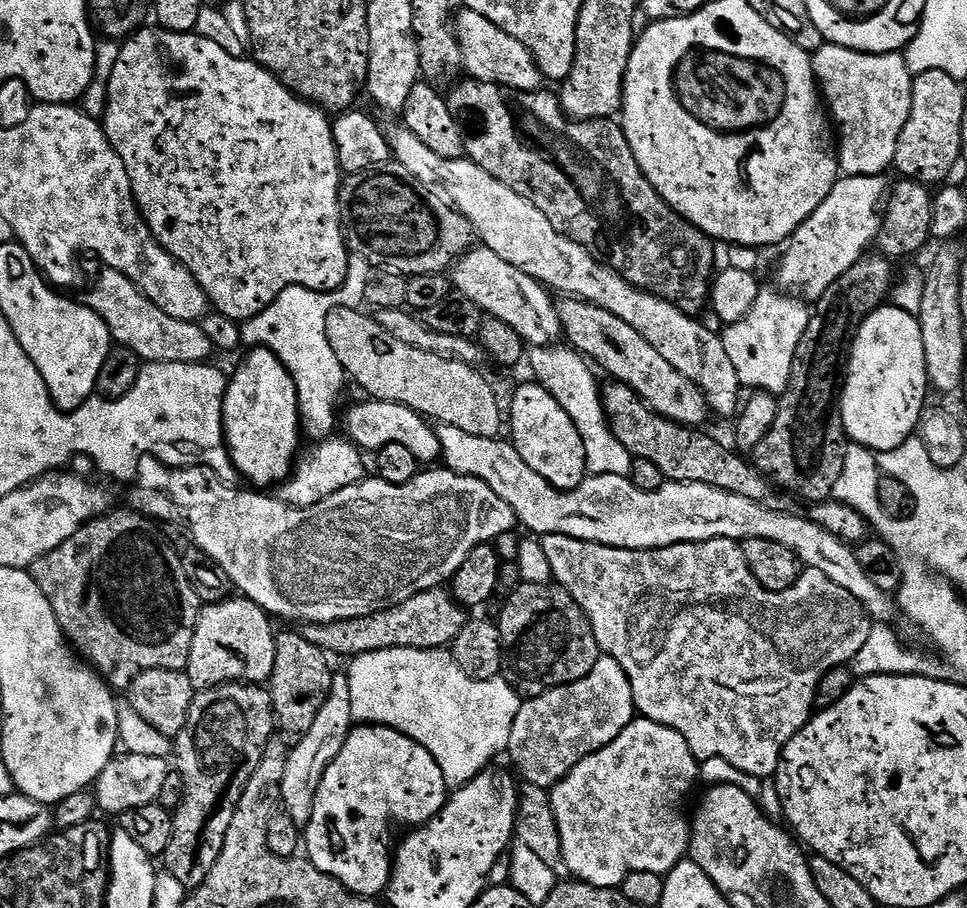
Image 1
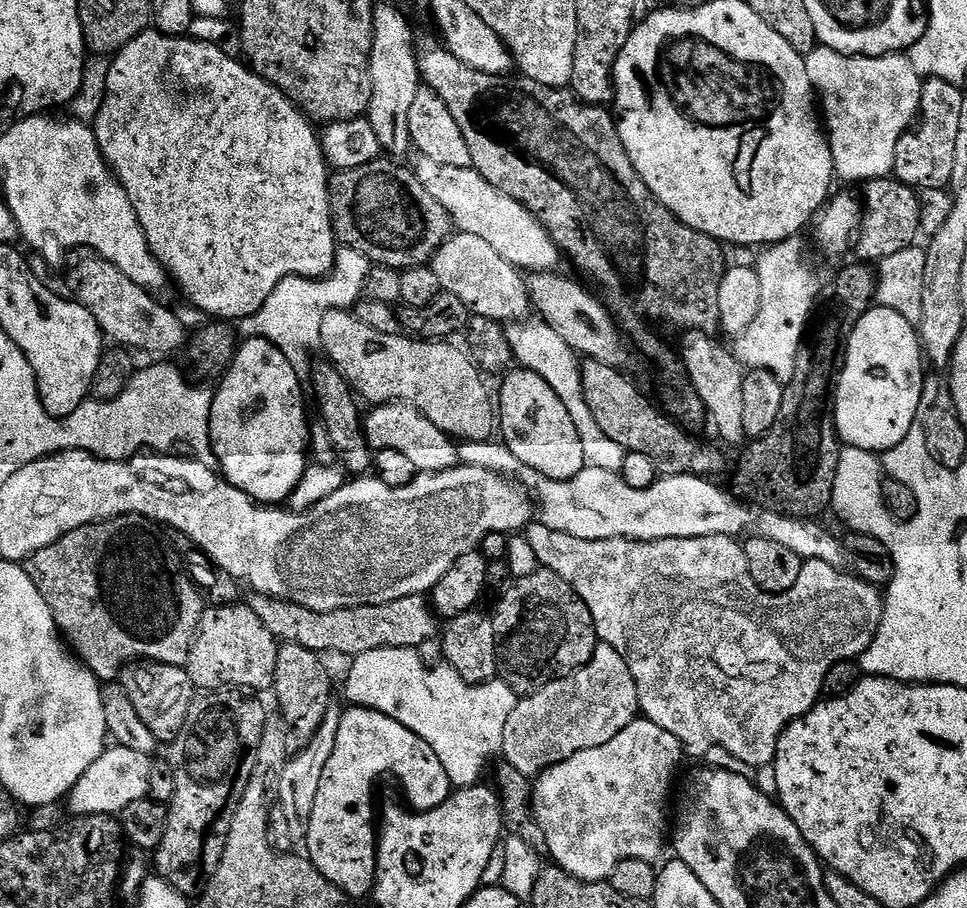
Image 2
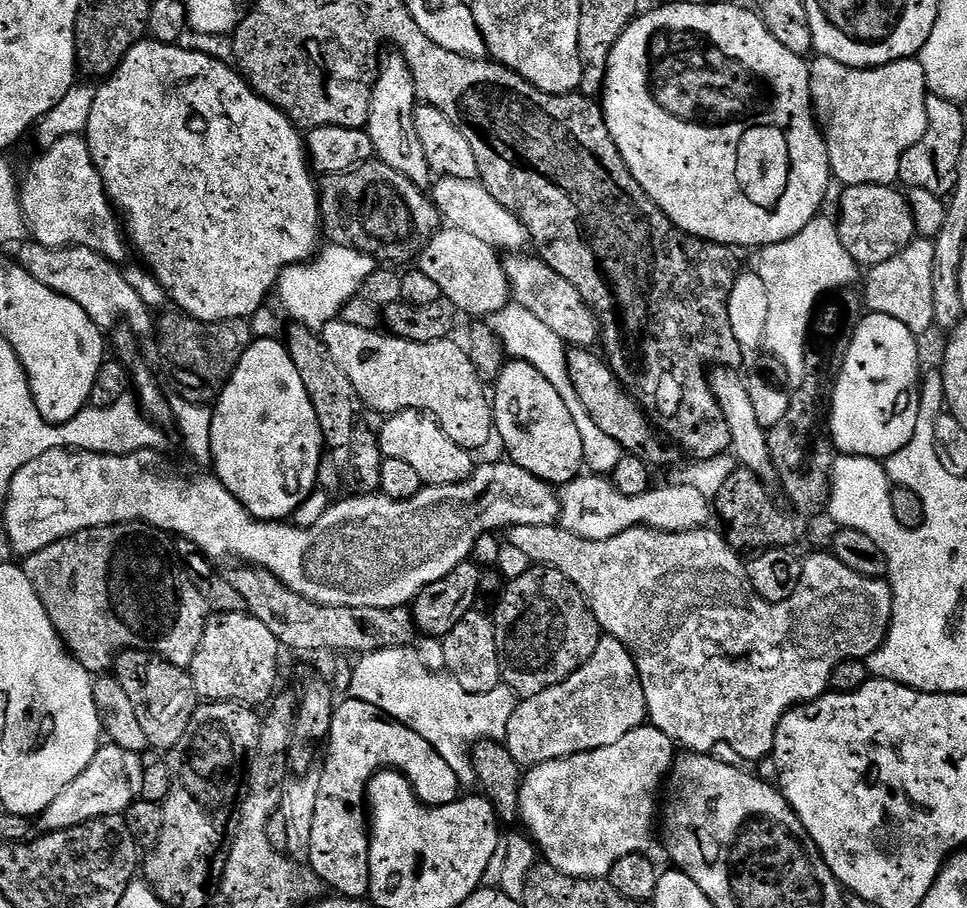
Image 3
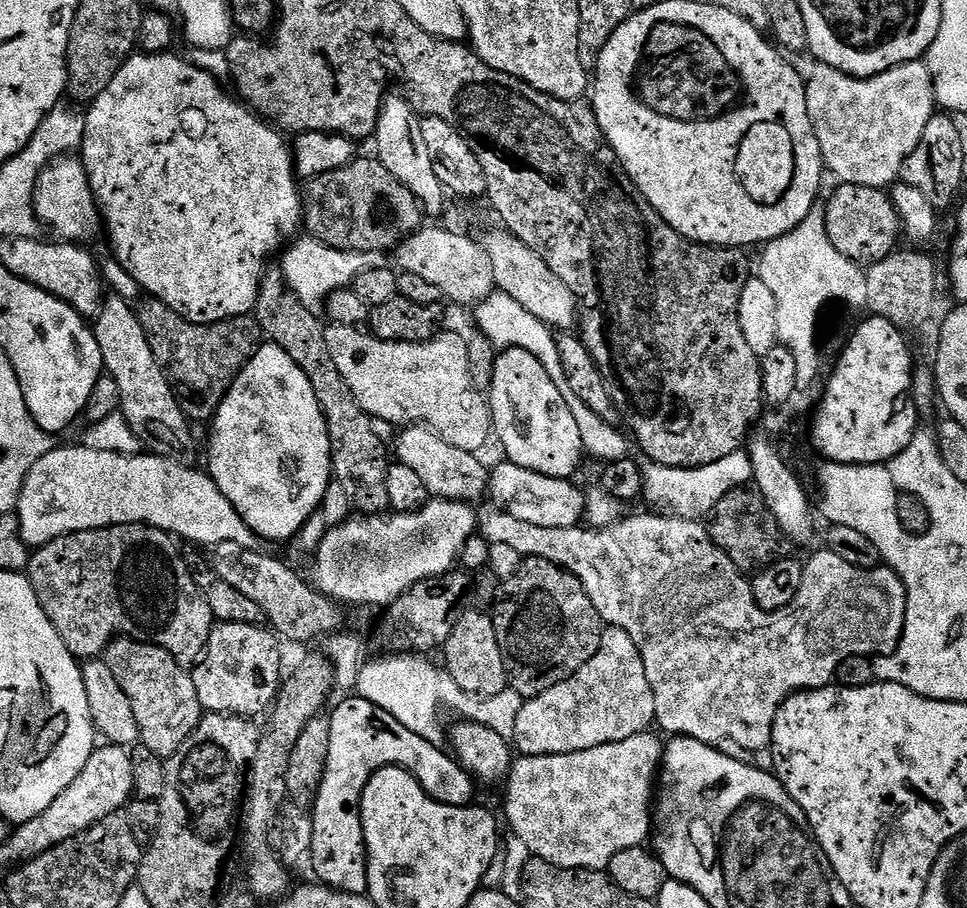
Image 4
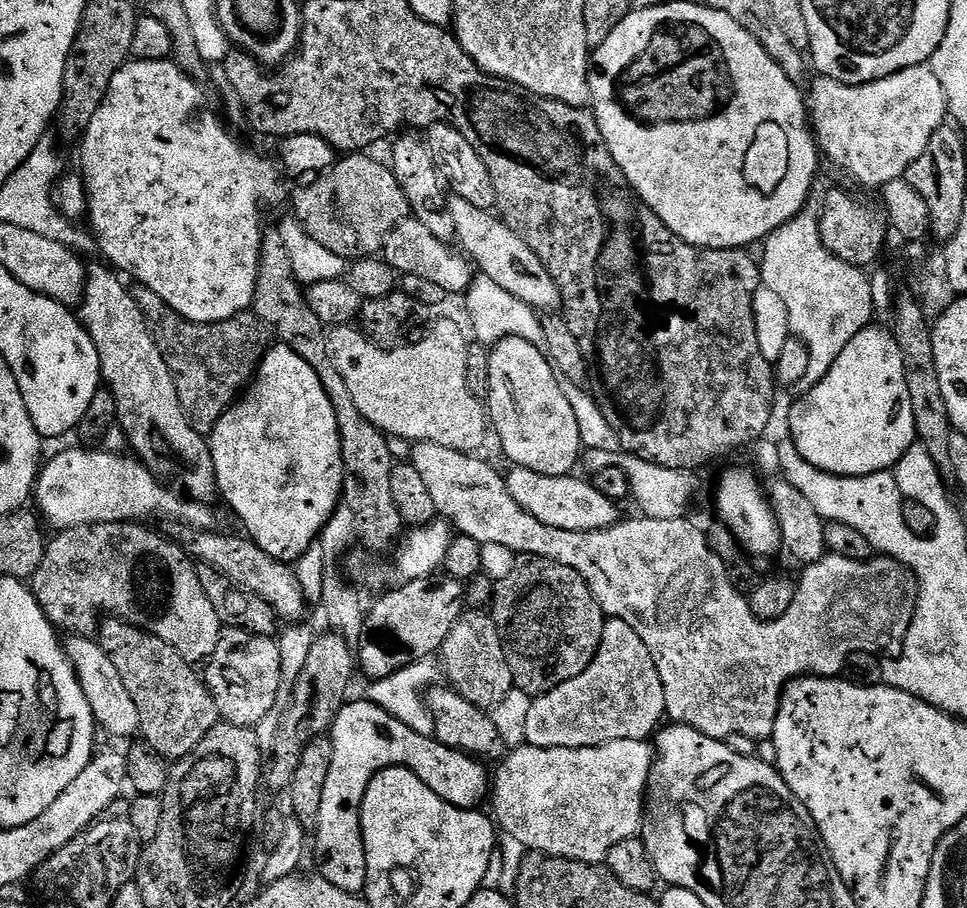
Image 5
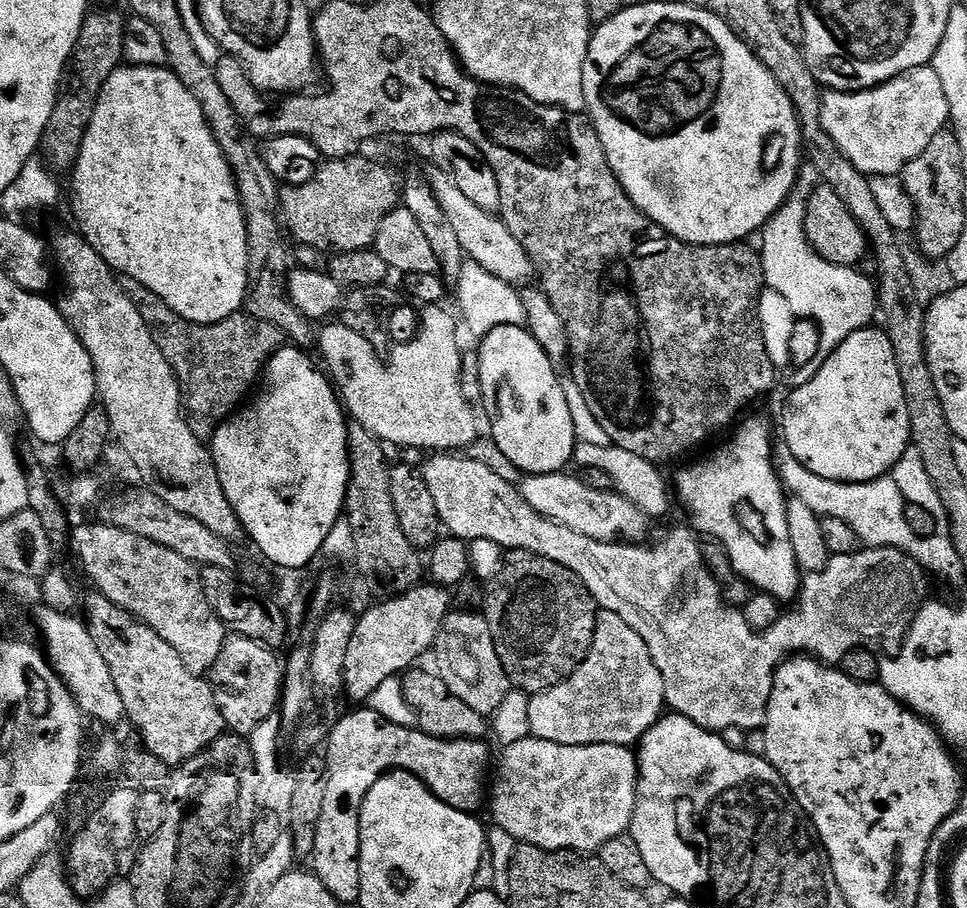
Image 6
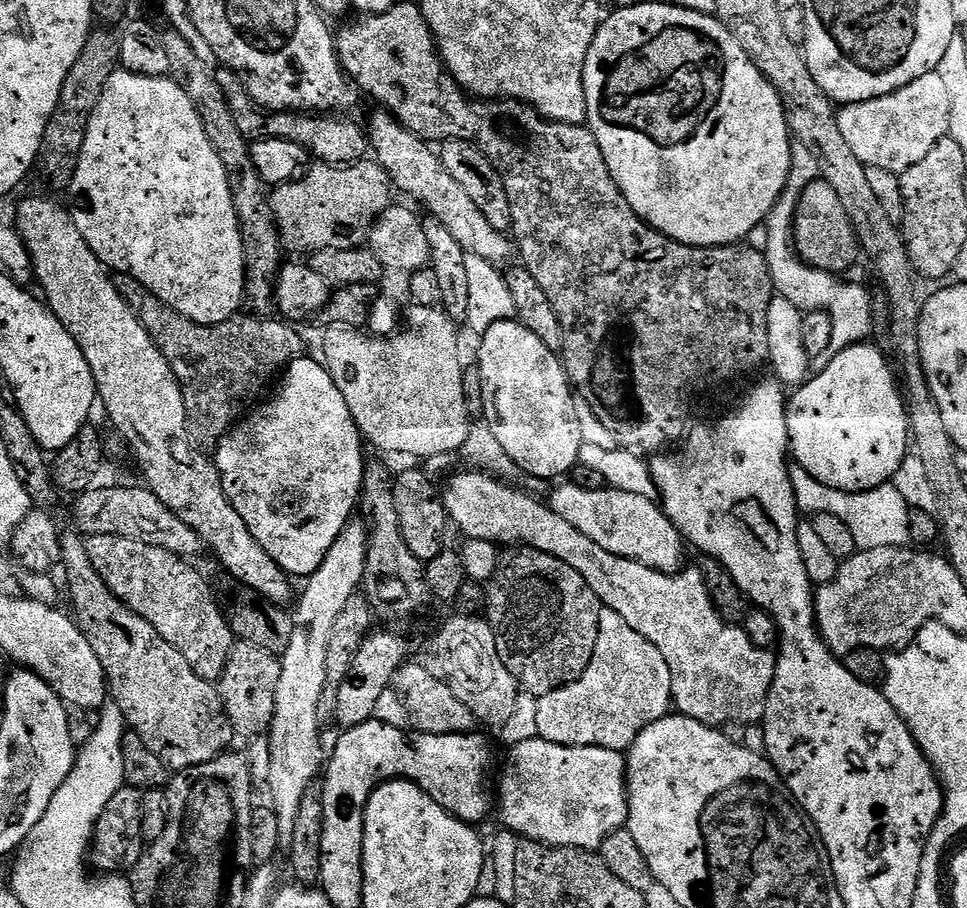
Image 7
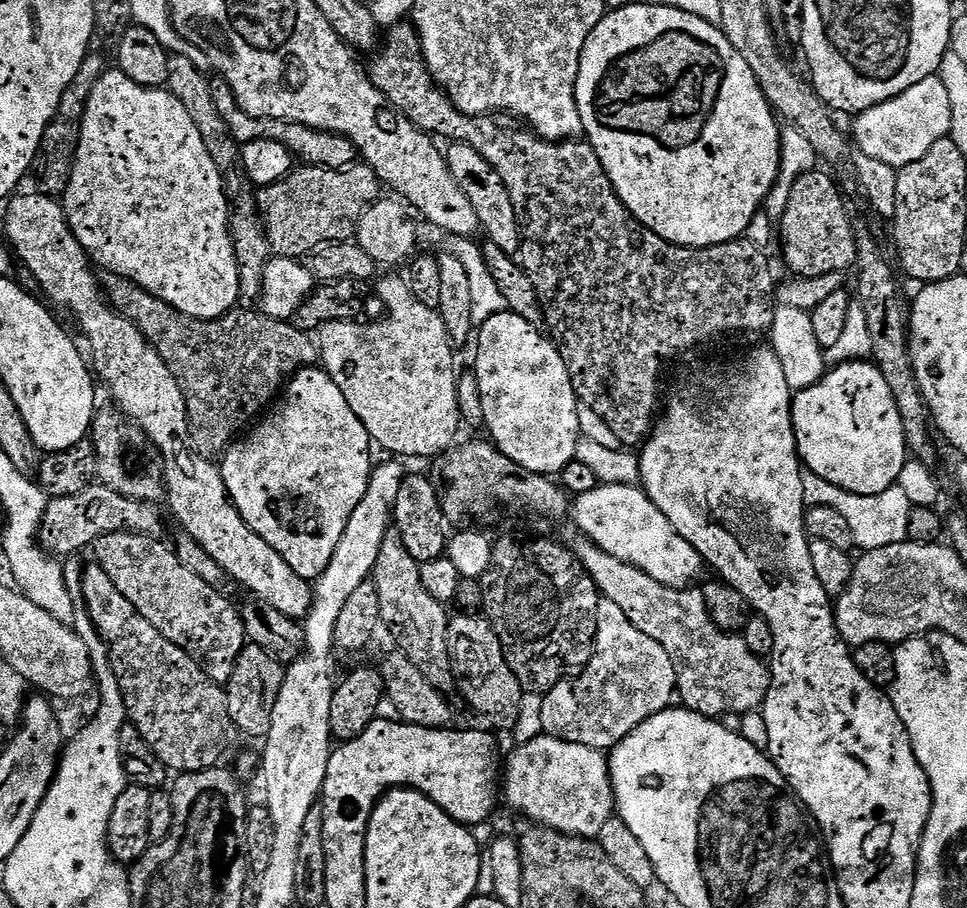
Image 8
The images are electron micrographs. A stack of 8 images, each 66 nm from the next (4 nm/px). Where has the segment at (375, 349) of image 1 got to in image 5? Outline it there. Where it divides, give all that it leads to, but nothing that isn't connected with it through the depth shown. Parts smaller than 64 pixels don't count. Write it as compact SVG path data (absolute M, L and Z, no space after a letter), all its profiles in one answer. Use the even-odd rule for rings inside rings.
M440 320L429 330L425 340L409 348L385 350L371 344L359 327L336 326L328 333L328 349L334 366L338 366L338 374L342 374L354 397L354 406L362 410L362 418L370 421L375 428L389 437L397 436L407 442L434 442L450 450L476 454L484 444L484 435L487 432L489 435L490 421L485 405L474 398L466 386L466 350L470 340L466 332L465 336L454 321Z

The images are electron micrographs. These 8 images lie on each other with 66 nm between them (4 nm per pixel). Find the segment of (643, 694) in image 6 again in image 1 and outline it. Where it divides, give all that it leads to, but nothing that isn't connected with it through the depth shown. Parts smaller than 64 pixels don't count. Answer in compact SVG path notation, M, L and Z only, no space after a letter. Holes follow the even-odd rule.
M601 654L598 662L594 662L594 670L590 670L586 678L573 684L563 684L561 688L550 688L541 696L525 699L521 703L518 718L514 718L514 730L510 730L506 756L507 759L512 759L511 767L518 776L520 771L519 779L523 783L550 790L562 778L566 778L566 774L570 774L570 770L574 770L578 762L614 742L614 738L618 738L618 734L626 730L626 726L632 723L636 715L636 703L630 690L630 678L626 678L626 670L622 670L622 666L614 658Z

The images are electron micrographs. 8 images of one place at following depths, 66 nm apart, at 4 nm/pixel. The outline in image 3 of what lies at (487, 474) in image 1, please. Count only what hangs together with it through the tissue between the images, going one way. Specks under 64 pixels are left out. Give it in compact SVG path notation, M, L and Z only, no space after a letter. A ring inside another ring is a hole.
M581 474L559 489L559 527L574 533L578 538L605 540L614 538L631 528L657 528L660 532L685 532L702 528L714 516L709 497L690 486L673 482L669 488L653 486L638 498L626 498L612 485L611 479L600 474Z

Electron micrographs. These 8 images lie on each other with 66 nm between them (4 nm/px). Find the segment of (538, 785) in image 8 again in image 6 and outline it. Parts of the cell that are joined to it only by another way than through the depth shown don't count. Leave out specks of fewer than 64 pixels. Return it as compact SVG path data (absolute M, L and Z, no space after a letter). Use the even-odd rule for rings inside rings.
M529 734L522 742L514 742L503 749L500 765L494 768L494 783L490 788L490 808L495 827L506 830L520 844L529 844L535 848L542 848L546 852L578 852L581 854L599 853L600 847L610 838L625 835L632 827L634 810L636 809L636 773L638 771L638 756L631 747L623 748L613 744L595 744L594 746L562 746L558 742L546 742Z

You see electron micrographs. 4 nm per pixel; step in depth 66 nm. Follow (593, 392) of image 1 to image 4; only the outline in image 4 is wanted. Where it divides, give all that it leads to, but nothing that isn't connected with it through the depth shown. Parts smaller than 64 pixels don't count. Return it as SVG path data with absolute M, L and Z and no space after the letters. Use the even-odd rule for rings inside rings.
M493 290L486 299L475 305L474 312L476 312L475 327L482 334L486 334L486 338L490 338L490 342L496 345L497 349L530 350L530 354L534 354L534 358L538 358L538 362L542 362L542 366L546 366L546 374L550 374L554 386L558 386L558 390L562 390L562 398L566 398L566 406L570 406L570 414L574 414L574 418L578 421L578 430L582 434L584 450L589 457L593 456L594 459L600 460L599 462L607 462L623 460L629 455L629 437L619 427L616 429L615 423L598 418L598 414L594 414L594 410L590 410L590 406L586 406L586 402L580 401L574 395L574 390L570 390L570 385L566 382L566 374L562 371L562 362L558 359L558 348L553 329L549 328L547 324L543 324L538 318L534 318L534 314L530 314L530 310L522 310L521 304L514 302L514 298L510 298L510 294L499 290Z

